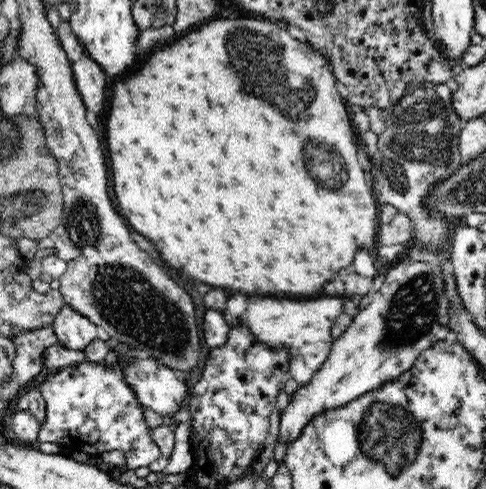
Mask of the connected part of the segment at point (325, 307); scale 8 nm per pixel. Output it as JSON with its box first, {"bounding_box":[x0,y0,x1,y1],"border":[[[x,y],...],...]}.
{"bounding_box":[240,295,346,385],"border":[[[322,295],[296,300],[262,298],[248,302],[240,321],[268,348],[289,350],[289,373],[300,385],[305,385],[327,359],[334,342],[331,330],[334,320],[343,312],[346,297]]]}

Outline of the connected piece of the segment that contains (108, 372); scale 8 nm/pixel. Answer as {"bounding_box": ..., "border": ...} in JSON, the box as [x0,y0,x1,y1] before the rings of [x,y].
{"bounding_box":[38,361,161,471],"border":[[[86,361],[66,367],[42,382],[39,389],[46,403],[46,421],[38,432],[38,442],[52,442],[62,446],[69,454],[74,451],[86,452],[93,457],[99,457],[102,452],[110,450],[122,450],[126,466],[132,471],[142,466],[150,467],[154,460],[160,458],[161,450],[152,442],[152,429],[146,424],[144,405],[138,401],[132,385],[126,383],[124,371],[118,362],[114,366],[106,366],[104,362]]]}

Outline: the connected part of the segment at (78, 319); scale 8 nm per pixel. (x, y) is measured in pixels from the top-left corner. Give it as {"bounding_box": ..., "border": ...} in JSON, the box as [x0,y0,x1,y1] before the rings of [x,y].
{"bounding_box":[52,304,98,350],"border":[[[68,304],[58,311],[52,327],[58,343],[70,350],[85,350],[98,336],[98,326]]]}

